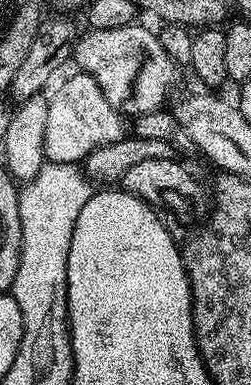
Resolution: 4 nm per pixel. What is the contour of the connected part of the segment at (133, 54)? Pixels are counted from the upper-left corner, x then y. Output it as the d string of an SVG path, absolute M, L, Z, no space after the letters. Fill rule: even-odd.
M134 21L119 29L86 30L86 35L84 32L71 47L72 62L77 62L76 70L95 77L99 89L103 89L103 97L107 97L118 111L130 111L133 117L162 110L166 106L165 98L177 83L179 71L178 64L167 57L160 38L139 24Z

